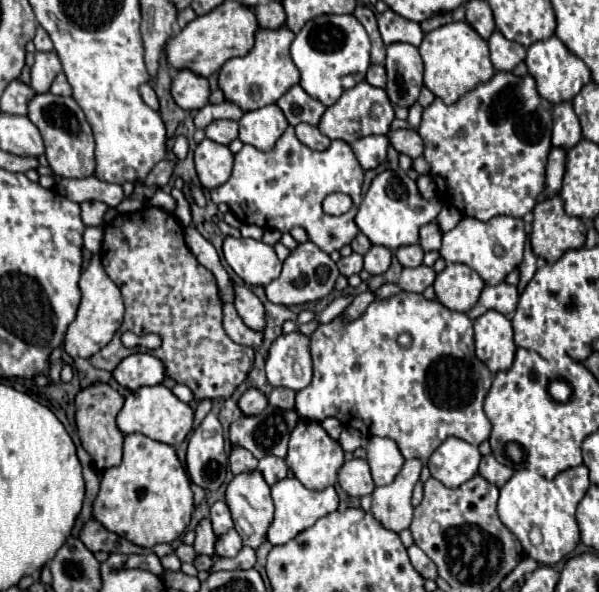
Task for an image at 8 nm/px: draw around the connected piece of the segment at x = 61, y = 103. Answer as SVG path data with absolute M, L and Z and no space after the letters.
M37 94L29 102L29 118L35 122L35 126L41 130L43 142L45 142L45 158L51 166L51 170L61 178L87 178L95 172L95 140L91 126L85 120L85 114L81 106L73 98Z

